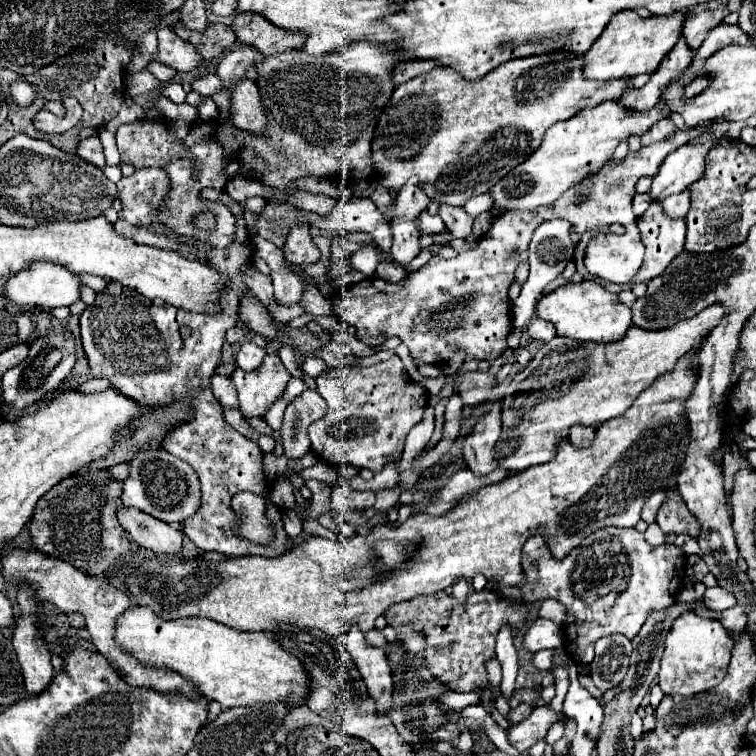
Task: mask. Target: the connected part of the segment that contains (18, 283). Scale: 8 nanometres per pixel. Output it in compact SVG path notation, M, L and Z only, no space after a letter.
M34 262L30 268L14 274L4 288L6 300L14 302L22 308L36 308L36 306L70 306L80 300L80 288L82 282L78 274L62 268L60 264L50 264L50 262Z

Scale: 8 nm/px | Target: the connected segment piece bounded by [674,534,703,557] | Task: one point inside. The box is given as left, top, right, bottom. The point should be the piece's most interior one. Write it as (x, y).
(688, 545)

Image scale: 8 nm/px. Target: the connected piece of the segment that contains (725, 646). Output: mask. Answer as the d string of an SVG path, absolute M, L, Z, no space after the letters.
M692 610L680 614L668 636L666 636L666 650L662 656L662 668L658 674L658 684L664 694L680 694L680 696L694 696L698 692L706 692L722 682L730 664L734 640L722 628L718 620L702 618Z

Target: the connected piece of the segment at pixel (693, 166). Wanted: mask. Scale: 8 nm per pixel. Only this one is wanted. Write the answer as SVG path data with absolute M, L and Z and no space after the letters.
M728 136L718 138L716 142L704 142L704 144L686 144L668 154L664 164L660 166L660 172L652 180L650 196L652 200L660 202L670 194L678 194L686 190L692 182L696 182L704 168L706 168L706 156L710 148L716 144L730 140Z

